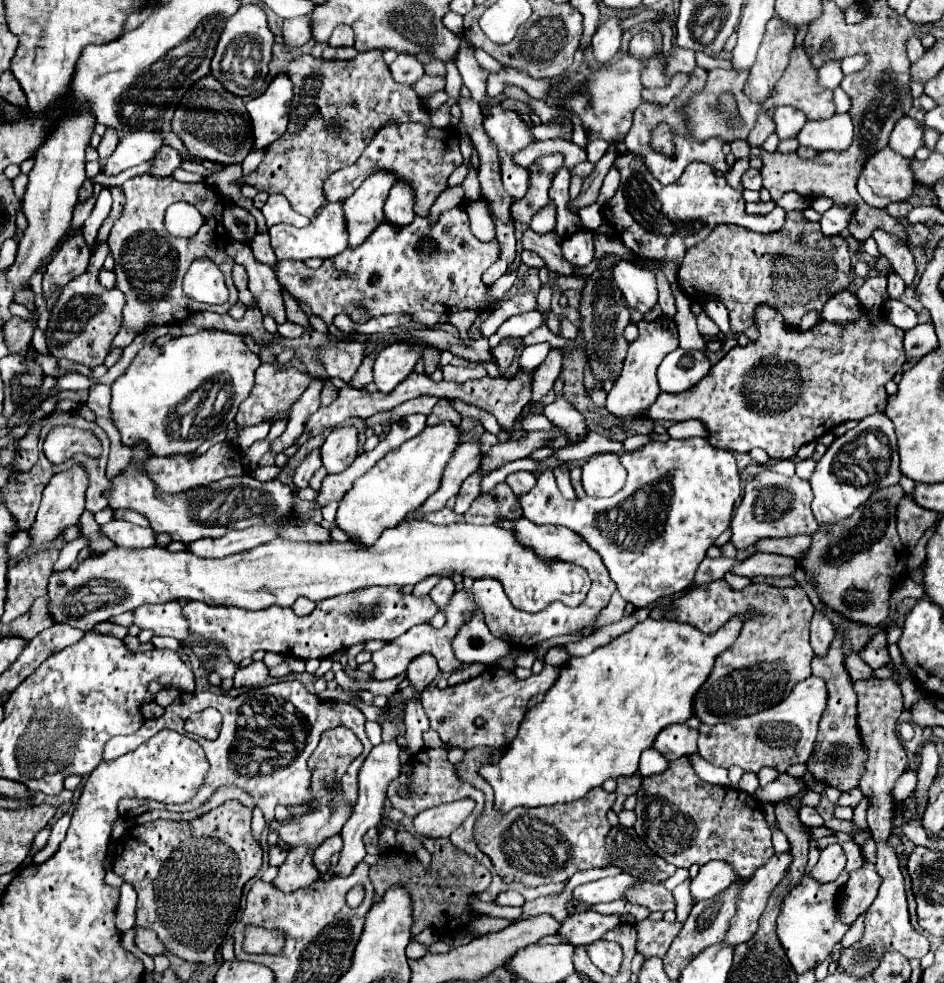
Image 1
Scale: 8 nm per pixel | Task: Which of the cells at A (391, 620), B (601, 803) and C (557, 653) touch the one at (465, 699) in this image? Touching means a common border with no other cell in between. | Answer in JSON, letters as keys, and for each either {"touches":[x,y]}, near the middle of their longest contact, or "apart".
{"A":"apart","B":{"touches":[485,746]},"C":{"touches":[553,665]}}

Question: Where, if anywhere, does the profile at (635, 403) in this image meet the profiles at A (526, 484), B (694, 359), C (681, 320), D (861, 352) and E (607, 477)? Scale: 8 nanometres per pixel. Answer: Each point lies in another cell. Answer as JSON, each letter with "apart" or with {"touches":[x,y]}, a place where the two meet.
{"A":"apart","B":{"touches":[658,366]},"C":{"touches":[677,331]},"D":{"touches":[651,405]},"E":"apart"}

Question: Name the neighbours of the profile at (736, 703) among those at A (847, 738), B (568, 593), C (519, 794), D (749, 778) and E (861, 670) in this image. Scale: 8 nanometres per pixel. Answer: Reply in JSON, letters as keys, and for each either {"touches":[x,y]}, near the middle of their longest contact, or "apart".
{"A":{"touches":[811,665]},"B":"apart","C":{"touches":[709,634]},"D":"apart","E":"apart"}

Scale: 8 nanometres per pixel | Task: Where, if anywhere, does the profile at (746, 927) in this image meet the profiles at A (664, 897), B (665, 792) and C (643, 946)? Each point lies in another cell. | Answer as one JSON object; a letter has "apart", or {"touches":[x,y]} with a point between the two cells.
{"A":"apart","B":{"touches":[760,866]},"C":"apart"}

